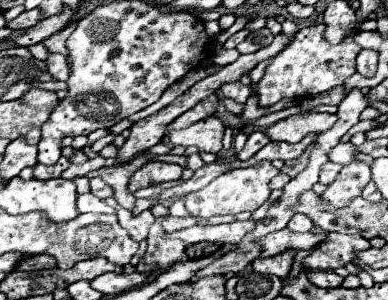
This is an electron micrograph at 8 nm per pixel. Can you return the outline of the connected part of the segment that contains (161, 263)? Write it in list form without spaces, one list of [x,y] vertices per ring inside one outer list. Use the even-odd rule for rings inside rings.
[[[156,219],[156,223],[150,227],[148,235],[148,249],[140,263],[136,265],[136,271],[148,273],[148,271],[166,271],[174,263],[182,261],[186,243],[180,239],[164,239],[164,229],[160,227],[162,219]]]

